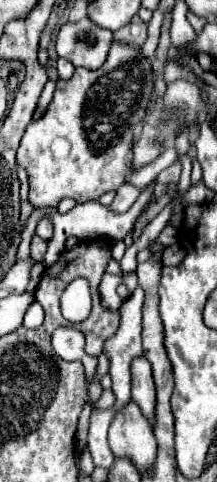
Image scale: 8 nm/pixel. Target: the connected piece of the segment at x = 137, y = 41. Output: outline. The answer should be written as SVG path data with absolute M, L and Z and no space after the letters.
M133 17L133 21L129 25L119 29L117 33L113 33L113 39L117 43L127 43L127 45L133 45L133 47L141 47L147 39L147 25L139 17Z

